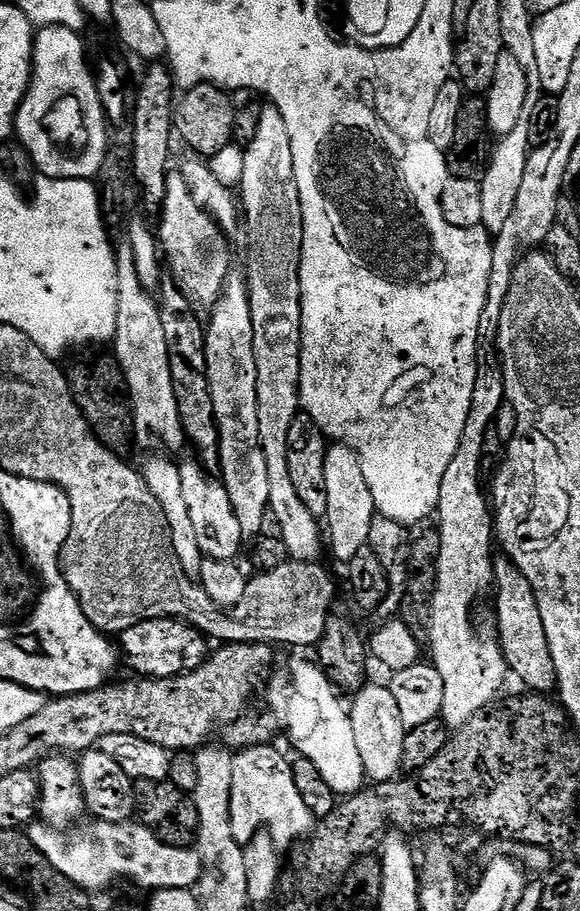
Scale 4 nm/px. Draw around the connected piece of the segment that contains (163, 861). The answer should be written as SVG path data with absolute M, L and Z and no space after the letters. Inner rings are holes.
M96 820L89 826L88 832L67 832L59 828L49 828L43 822L33 822L27 825L26 831L30 842L34 842L34 846L38 846L42 854L46 854L46 858L59 872L66 874L70 882L92 894L110 887L115 880L133 880L134 883L148 888L147 890L192 890L200 882L202 862L199 851L191 847L175 848L163 844L149 828L139 822L111 824L105 820Z

